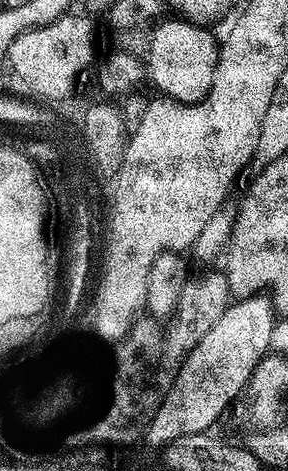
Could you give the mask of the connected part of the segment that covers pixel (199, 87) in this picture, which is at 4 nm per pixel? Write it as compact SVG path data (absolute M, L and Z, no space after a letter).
M184 19L172 20L153 29L153 38L149 41L147 77L150 82L153 80L157 84L158 94L194 105L211 91L219 56L219 41L213 38L212 28Z

